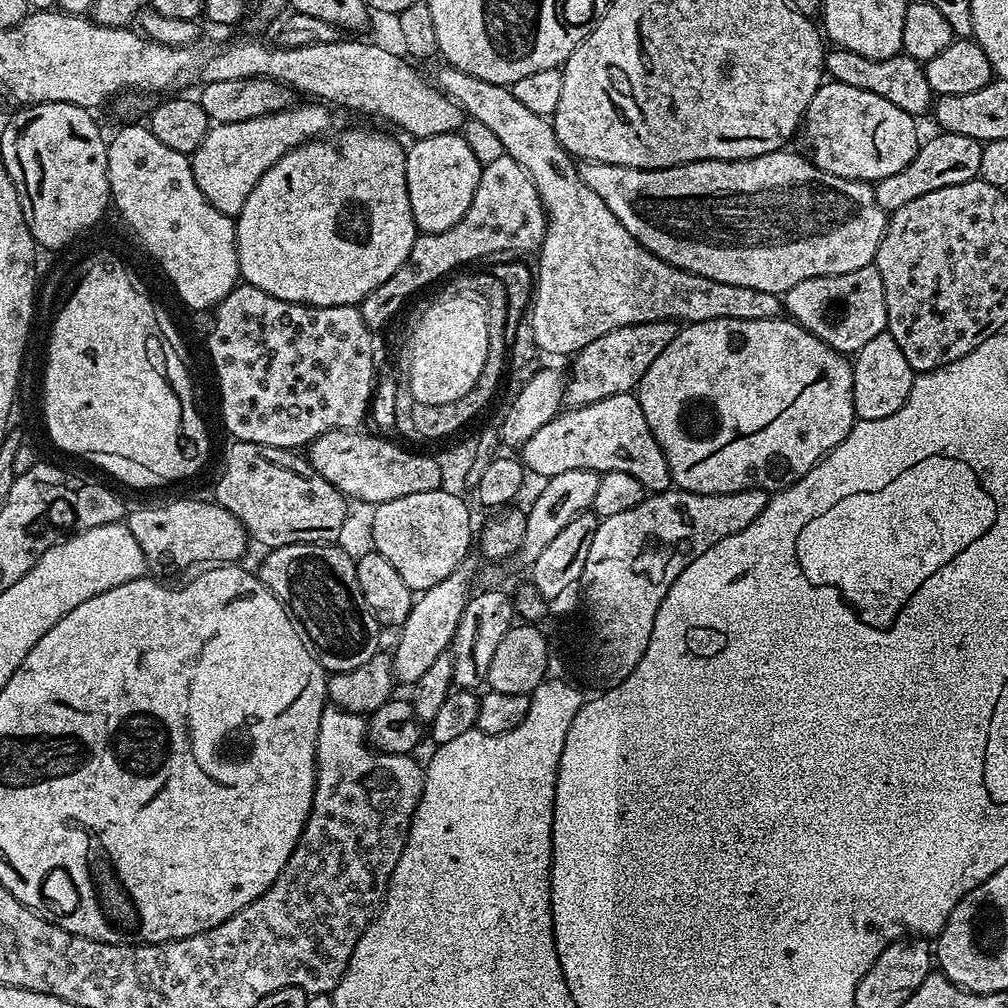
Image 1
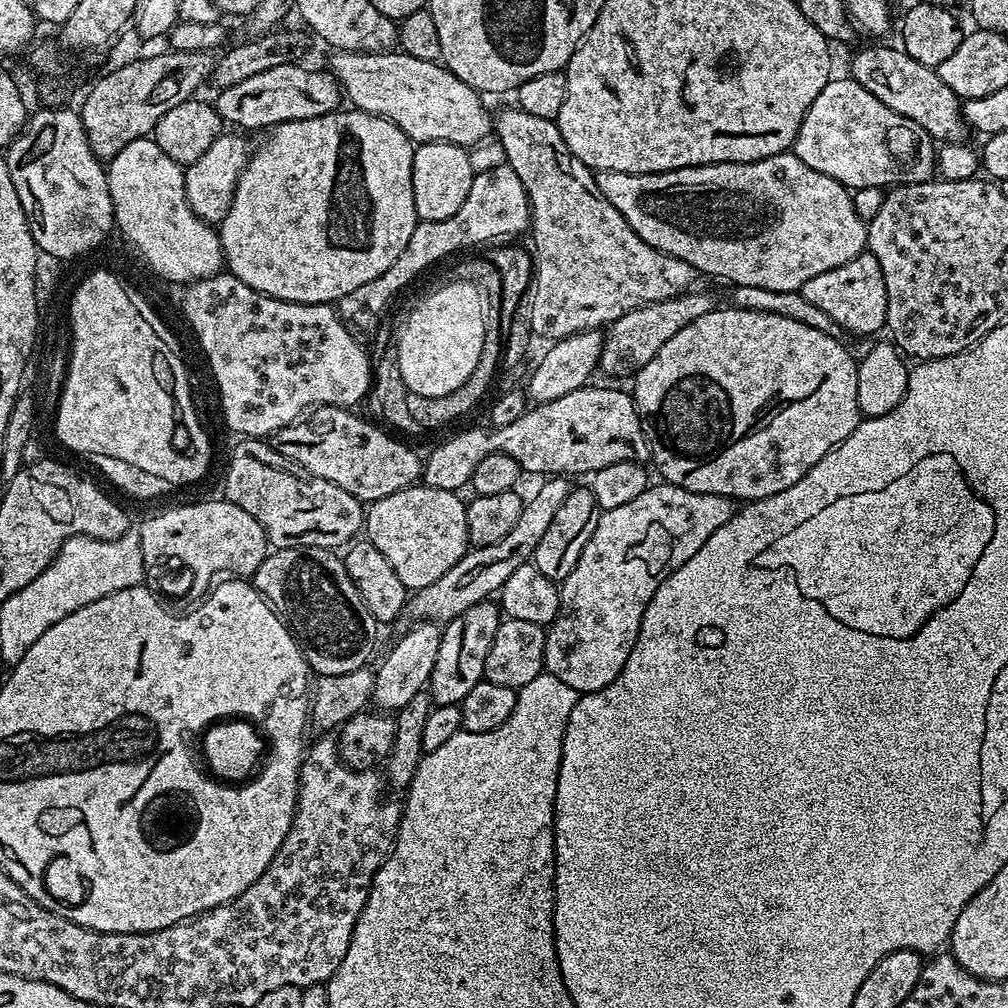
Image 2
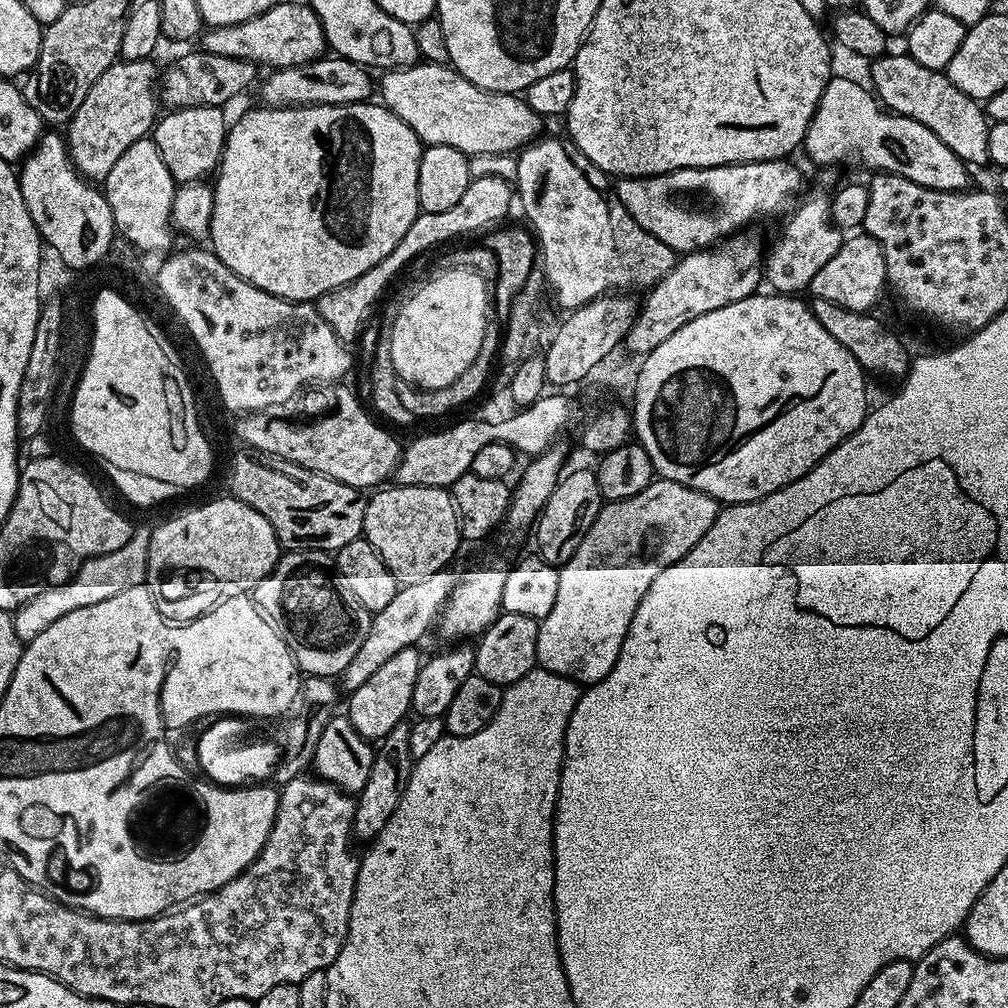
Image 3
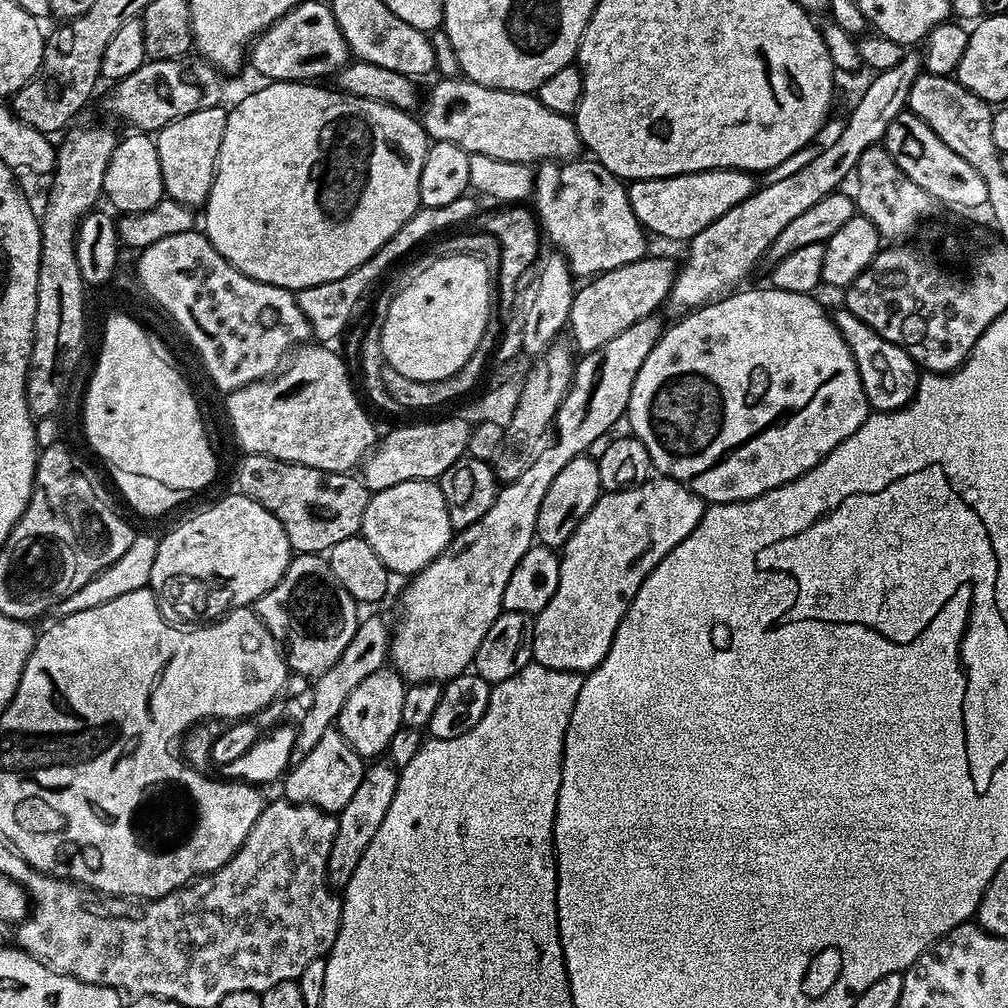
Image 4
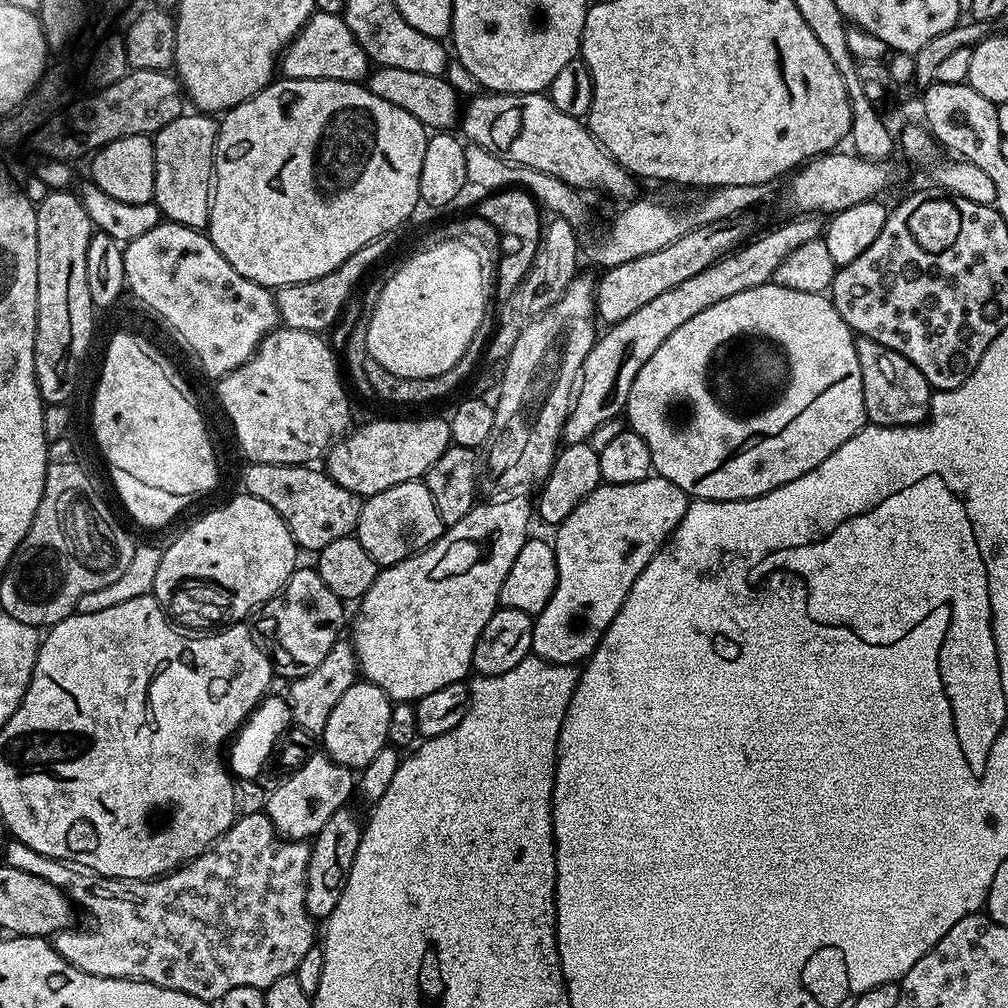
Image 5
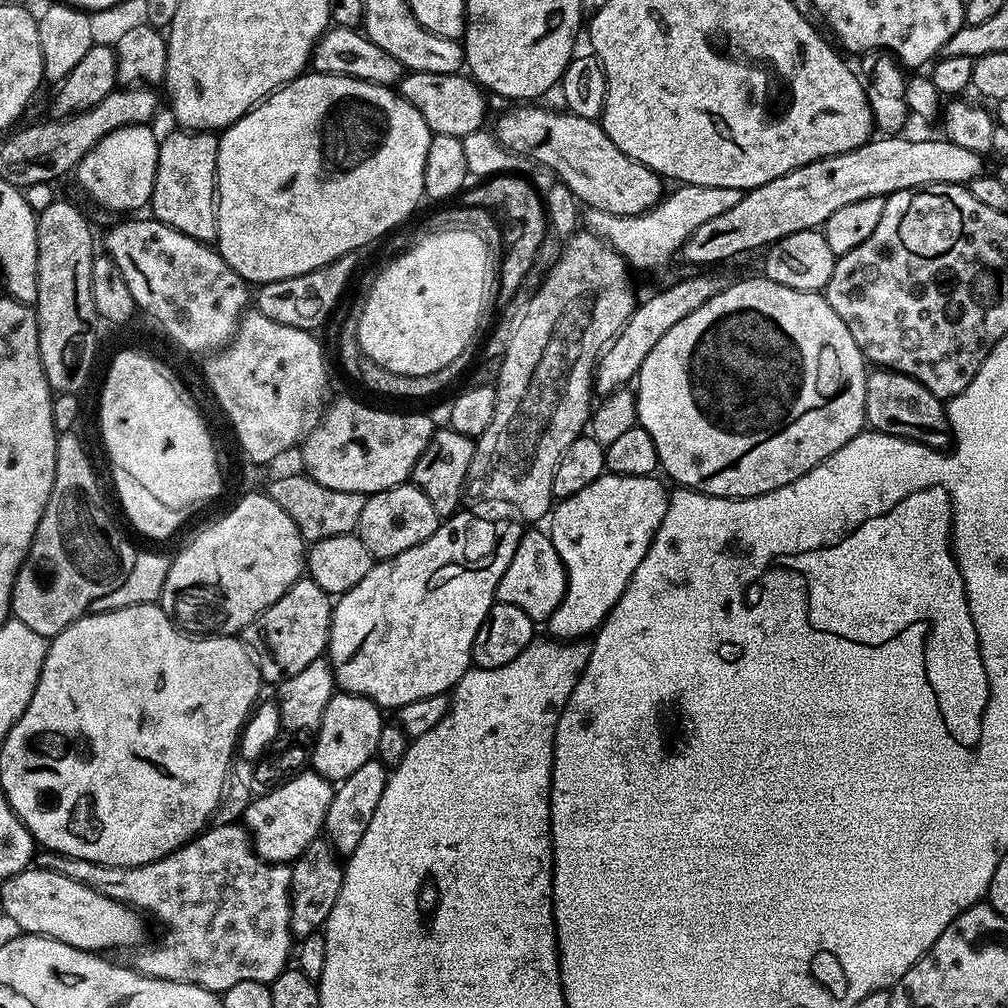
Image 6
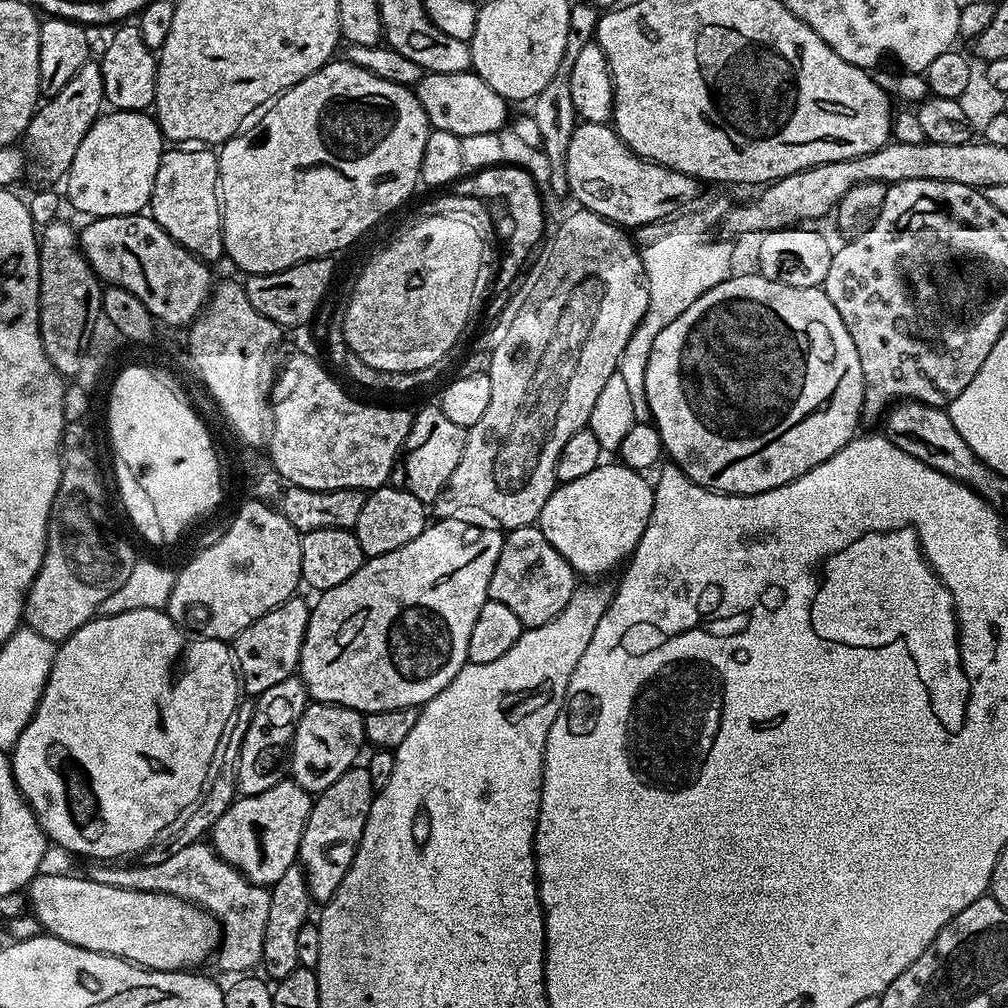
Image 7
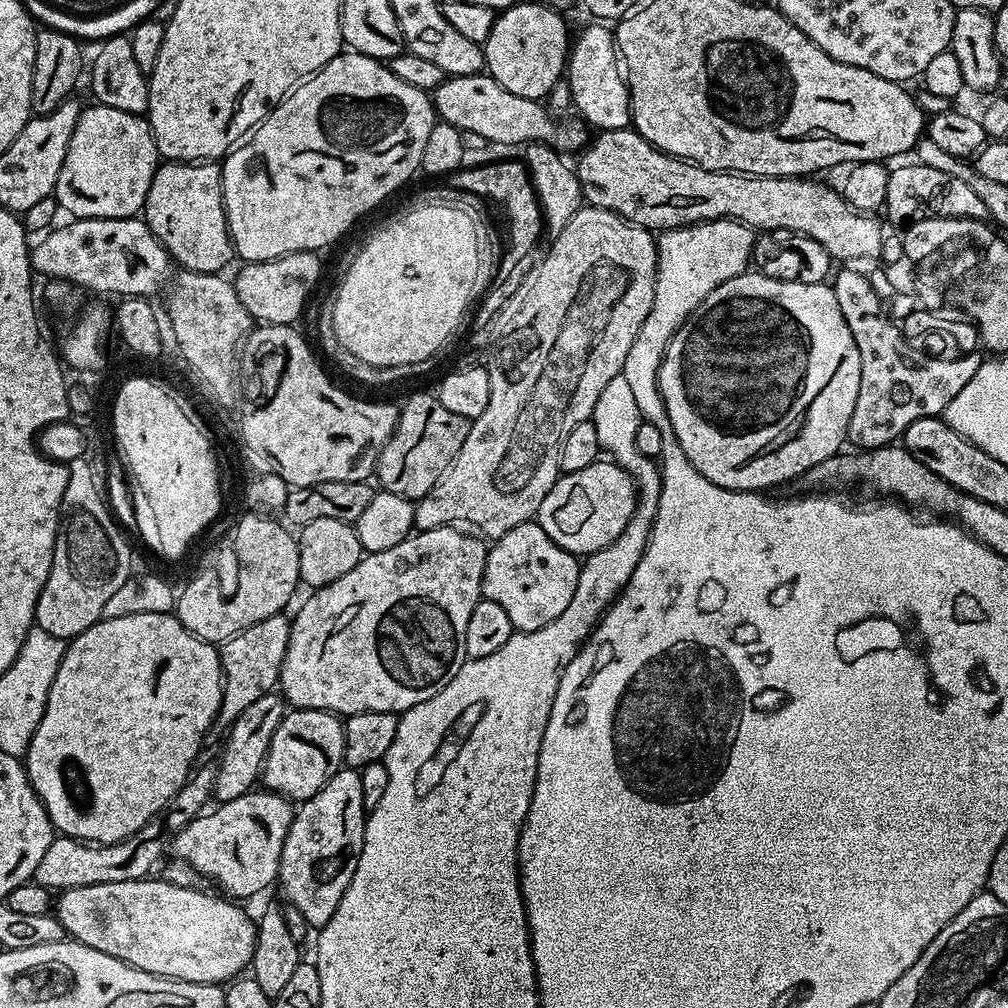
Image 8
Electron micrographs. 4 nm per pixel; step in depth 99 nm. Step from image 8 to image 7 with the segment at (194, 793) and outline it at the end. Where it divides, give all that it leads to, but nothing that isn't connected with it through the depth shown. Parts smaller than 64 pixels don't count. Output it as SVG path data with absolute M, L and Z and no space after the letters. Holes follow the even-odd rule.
M243 697L236 704L233 713L230 714L229 720L225 723L225 729L219 739L217 749L214 750L214 758L210 762L208 771L209 781L206 789L201 795L197 804L187 813L186 819L181 828L180 834L169 844L161 841L144 850L142 854L143 863L157 865L158 862L165 861L172 853L177 853L182 847L199 841L211 829L214 822L226 812L230 805L237 797L236 791L236 768L235 763L240 756L242 740L246 736L246 729L250 726L250 719L253 717L256 709L256 701L253 697Z

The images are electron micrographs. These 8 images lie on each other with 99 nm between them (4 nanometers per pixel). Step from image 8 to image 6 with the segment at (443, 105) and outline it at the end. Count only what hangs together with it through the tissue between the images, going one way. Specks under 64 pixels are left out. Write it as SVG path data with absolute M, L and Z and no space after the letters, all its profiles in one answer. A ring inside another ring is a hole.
M409 71L401 78L398 91L403 100L410 102L410 106L414 106L414 110L426 118L426 126L435 135L463 138L466 134L474 134L485 127L485 93L471 75L460 72L430 74Z

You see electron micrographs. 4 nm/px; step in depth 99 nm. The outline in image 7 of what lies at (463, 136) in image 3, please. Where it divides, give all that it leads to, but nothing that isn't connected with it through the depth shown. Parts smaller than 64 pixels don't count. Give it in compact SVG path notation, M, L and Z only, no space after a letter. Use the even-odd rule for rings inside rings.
M577 123L566 153L566 174L569 178L571 199L576 199L581 209L605 216L613 224L621 225L628 230L635 230L641 228L643 224L653 224L683 213L689 206L697 203L696 195L701 188L693 176L675 172L673 168L655 164L652 160L646 160L643 156L634 154L634 150L630 150L626 142L622 142L615 127L608 124Z

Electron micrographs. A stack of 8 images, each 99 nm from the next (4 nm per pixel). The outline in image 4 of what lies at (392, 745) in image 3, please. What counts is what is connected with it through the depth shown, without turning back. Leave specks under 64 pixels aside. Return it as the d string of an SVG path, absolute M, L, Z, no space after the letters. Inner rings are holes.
M380 758L369 763L365 767L362 782L358 782L358 790L354 790L350 802L346 802L346 806L336 816L334 846L330 846L330 858L328 859L328 882L333 889L342 890L350 882L354 870L358 870L358 862L362 862L362 854L366 854L366 846L374 842L374 834L378 834L378 826L382 826L382 818L386 818L386 810L390 810L390 802L394 802L399 777L400 773L396 765L387 759Z

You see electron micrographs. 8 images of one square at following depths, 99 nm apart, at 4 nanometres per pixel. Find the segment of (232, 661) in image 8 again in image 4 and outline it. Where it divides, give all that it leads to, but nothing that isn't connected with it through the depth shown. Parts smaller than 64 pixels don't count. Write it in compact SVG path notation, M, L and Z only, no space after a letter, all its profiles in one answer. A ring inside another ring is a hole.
M314 552L293 555L286 574L256 600L254 611L280 645L289 669L309 678L322 675L342 658L342 650L350 646L362 619L361 613L356 613L356 600L334 578L327 559Z

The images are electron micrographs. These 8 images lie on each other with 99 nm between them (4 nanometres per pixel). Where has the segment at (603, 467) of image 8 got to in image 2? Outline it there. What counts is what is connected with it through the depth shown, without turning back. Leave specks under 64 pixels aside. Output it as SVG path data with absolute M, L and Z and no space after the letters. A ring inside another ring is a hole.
M667 482L659 483L653 483L642 494L638 494L638 498L625 502L623 506L614 506L614 510L601 511L598 526L594 526L594 534L590 534L590 542L586 542L586 550L582 550L582 558L578 558L578 566L574 566L574 570L570 570L568 577L559 585L560 612L554 623L547 625L546 628L544 667L554 678L562 678L562 682L566 682L566 686L573 688L577 694L597 692L608 688L610 682L614 682L614 678L618 678L618 674L622 670L622 666L626 666L626 658L630 658L630 650L638 638L638 630L644 621L646 606L650 602L650 598L654 598L654 594L660 589L660 583L670 574L674 574L674 570L678 570L678 566L682 566L690 558L694 558L694 554L698 554L698 550L702 550L702 542L706 542L706 538L710 538L710 534L714 534L714 530L718 530L718 526L726 526L726 522L730 522L732 517L734 504L726 496L698 494Z

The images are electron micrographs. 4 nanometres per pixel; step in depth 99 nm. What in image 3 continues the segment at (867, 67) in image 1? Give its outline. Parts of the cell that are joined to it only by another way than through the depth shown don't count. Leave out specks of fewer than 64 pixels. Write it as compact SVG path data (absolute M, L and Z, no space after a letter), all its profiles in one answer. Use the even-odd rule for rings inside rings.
M885 54L871 61L872 85L879 103L887 111L910 118L914 122L922 122L926 130L930 130L958 158L969 166L989 163L988 129L989 117L982 107L981 101L970 98L950 82L943 71L935 72L907 54L892 56Z

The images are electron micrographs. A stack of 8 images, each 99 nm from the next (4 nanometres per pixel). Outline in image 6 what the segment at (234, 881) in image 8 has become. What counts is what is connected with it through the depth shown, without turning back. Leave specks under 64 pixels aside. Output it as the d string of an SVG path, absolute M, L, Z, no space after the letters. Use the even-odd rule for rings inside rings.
M311 770L289 775L283 782L252 798L242 817L250 843L269 864L291 865L321 835L326 810L332 801L333 781L322 778Z

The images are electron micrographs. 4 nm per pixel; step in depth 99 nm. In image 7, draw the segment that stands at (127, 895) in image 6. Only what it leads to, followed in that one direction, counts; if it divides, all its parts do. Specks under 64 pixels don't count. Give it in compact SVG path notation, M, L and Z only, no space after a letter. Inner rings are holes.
M211 843L188 844L157 865L137 862L133 868L116 868L120 866L105 866L96 862L91 866L93 868L86 872L90 880L135 892L163 892L165 896L197 904L210 913L222 933L214 953L218 971L248 974L261 967L266 918L270 918L270 891L265 885L250 882L237 868L231 868L216 855Z

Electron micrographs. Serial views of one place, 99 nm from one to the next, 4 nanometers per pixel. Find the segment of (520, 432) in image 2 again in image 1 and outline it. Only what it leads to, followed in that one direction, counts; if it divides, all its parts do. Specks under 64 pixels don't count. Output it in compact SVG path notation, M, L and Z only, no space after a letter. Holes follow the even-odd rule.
M632 392L614 394L581 408L569 407L561 411L538 429L538 434L520 445L518 456L525 469L529 473L537 472L540 478L566 474L566 470L590 470L601 474L625 472L638 478L648 494L667 492L673 487L666 454L662 454L662 446L658 446L654 434L650 434L650 426L646 426L639 395Z

